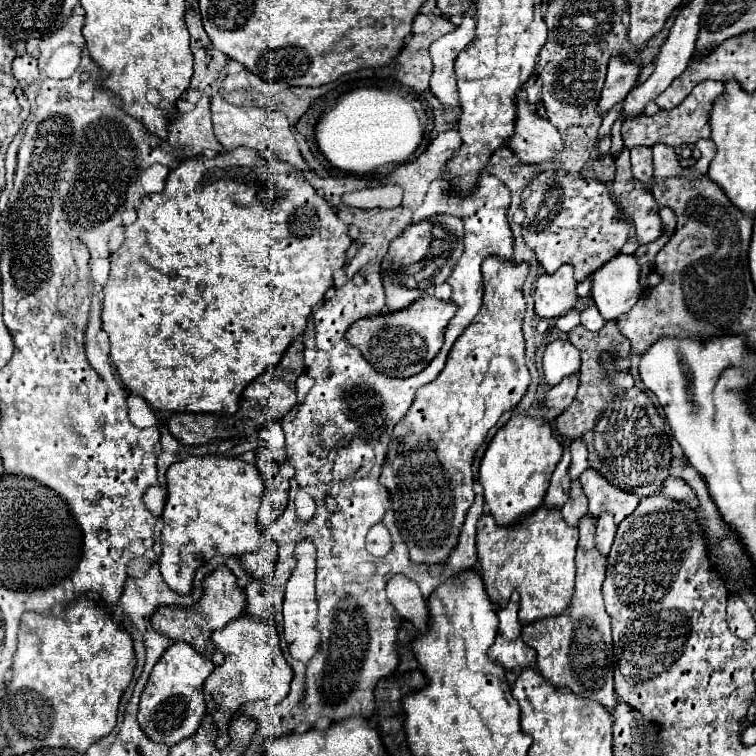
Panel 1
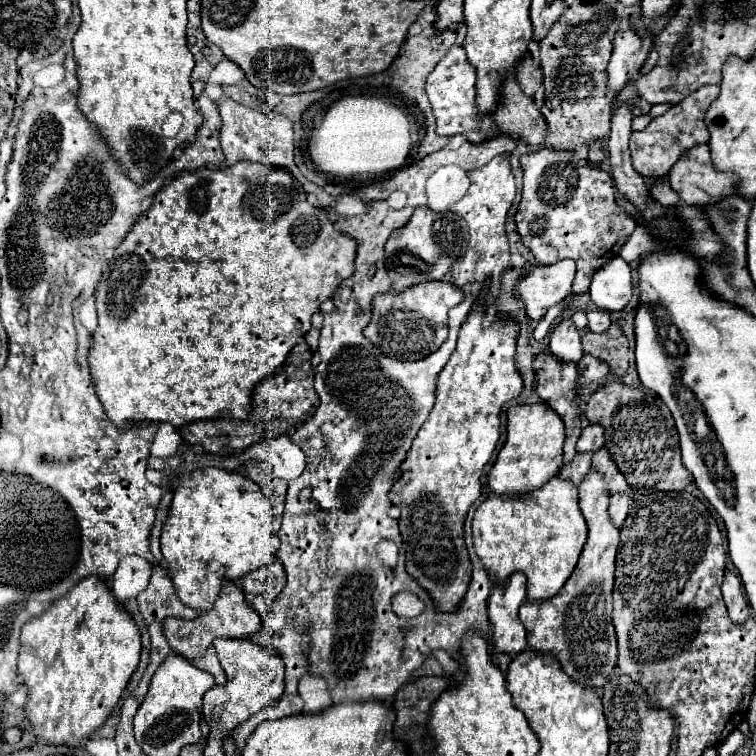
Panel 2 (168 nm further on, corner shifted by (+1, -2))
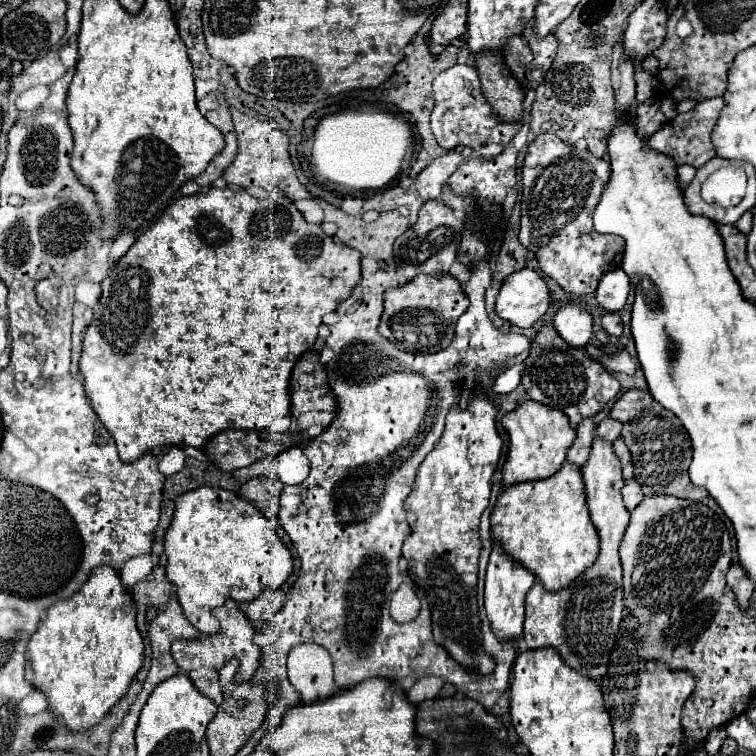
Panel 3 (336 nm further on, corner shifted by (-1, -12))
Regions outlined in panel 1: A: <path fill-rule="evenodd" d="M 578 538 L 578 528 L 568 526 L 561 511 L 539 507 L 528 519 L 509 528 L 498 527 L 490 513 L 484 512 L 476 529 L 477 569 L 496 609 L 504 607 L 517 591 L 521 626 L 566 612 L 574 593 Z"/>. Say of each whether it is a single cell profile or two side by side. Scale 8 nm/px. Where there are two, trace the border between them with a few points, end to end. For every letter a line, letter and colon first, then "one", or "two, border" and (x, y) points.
A: one

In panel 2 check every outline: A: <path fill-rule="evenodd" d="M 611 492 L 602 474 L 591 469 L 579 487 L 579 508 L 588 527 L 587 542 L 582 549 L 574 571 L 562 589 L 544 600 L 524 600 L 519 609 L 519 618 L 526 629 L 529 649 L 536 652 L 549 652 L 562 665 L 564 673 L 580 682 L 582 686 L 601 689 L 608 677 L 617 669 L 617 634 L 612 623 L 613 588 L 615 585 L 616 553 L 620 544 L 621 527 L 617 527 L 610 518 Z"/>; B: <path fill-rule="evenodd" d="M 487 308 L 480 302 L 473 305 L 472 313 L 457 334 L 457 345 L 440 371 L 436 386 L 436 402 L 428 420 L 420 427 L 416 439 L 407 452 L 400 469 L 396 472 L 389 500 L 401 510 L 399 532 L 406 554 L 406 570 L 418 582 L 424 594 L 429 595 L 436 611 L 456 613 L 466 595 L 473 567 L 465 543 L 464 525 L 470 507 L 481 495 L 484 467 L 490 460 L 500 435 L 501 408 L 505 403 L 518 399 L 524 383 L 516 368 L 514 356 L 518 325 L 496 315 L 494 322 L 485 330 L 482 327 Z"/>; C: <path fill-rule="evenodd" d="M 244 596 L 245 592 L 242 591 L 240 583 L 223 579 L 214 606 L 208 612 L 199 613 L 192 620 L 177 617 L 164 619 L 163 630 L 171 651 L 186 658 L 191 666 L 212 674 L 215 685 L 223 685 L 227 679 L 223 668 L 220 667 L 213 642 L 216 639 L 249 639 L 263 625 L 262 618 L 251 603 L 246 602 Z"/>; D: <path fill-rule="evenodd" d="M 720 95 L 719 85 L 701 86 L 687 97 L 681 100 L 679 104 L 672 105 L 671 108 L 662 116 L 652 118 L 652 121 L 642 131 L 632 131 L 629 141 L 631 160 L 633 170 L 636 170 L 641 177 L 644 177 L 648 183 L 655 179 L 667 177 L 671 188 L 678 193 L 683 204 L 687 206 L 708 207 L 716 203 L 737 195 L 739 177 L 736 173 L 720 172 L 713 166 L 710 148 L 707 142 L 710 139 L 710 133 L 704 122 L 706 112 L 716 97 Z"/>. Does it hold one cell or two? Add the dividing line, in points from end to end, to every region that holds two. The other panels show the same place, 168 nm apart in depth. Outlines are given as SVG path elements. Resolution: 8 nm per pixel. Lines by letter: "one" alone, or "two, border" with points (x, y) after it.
A: one
B: one
C: one
D: two, border (706, 144), (702, 143), (688, 149), (669, 169), (667, 176)

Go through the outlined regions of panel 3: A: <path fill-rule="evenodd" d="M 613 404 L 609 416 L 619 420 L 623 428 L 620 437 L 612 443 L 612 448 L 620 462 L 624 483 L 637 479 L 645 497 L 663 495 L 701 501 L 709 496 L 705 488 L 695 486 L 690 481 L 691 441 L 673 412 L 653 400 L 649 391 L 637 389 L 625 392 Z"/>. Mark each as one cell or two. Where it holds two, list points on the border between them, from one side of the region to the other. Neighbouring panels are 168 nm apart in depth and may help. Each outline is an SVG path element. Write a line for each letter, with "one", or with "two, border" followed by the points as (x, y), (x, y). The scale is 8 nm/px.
A: two, border (621, 436), (630, 453), (634, 478)

